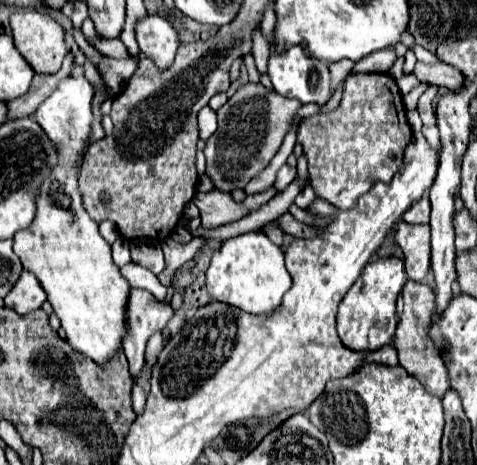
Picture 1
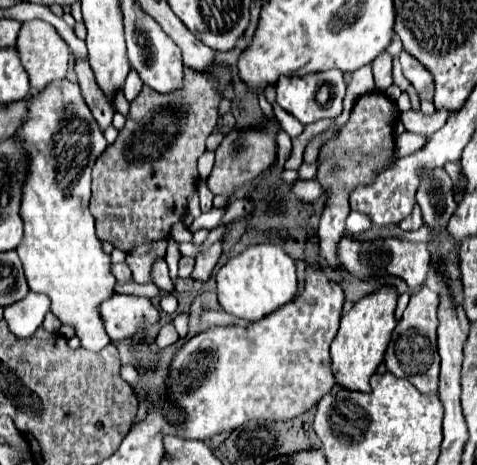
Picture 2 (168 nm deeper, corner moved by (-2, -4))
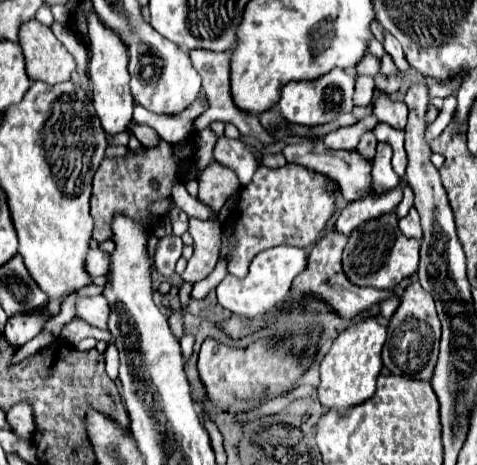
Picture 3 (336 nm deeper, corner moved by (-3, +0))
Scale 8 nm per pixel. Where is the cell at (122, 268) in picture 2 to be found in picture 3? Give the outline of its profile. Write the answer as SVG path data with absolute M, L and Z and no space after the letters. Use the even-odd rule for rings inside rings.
M98 248L90 250L88 256L86 256L86 262L84 262L84 268L90 276L104 276L108 272L108 252L102 252Z

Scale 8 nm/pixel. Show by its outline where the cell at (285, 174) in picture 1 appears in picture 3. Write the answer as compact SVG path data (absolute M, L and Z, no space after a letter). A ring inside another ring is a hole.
M360 120L354 126L344 126L344 128L338 128L330 134L326 134L322 140L332 150L356 150L356 144L366 130L368 130L366 120Z

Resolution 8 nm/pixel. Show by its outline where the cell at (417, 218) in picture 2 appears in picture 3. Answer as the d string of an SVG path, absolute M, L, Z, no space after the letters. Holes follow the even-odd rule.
M410 208L408 216L400 218L400 230L408 238L416 238L416 240L422 238L422 226L420 226L420 216L418 216L416 208Z

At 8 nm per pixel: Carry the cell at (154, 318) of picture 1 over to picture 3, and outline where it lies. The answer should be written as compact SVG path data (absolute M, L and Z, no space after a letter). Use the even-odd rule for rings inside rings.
M92 296L92 298L78 298L76 300L76 314L74 318L80 318L96 328L106 330L108 320L108 304L104 296Z

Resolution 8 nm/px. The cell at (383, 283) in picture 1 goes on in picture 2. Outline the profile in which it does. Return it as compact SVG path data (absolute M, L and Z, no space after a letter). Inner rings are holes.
M381 286L379 290L363 296L353 308L341 318L341 328L331 344L331 362L337 384L347 390L369 392L369 378L383 362L385 348L391 340L391 332L395 328L395 306L397 306L397 290L395 286Z

